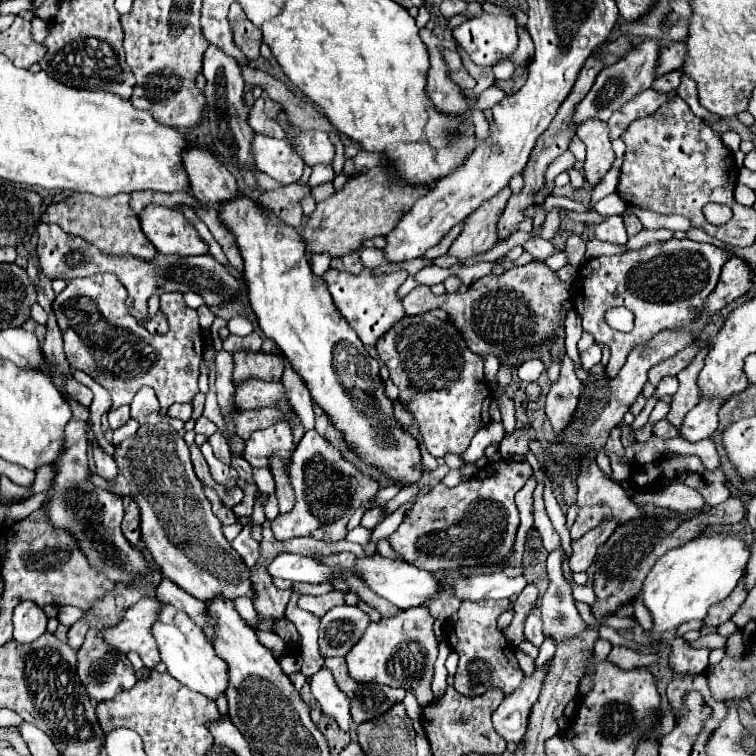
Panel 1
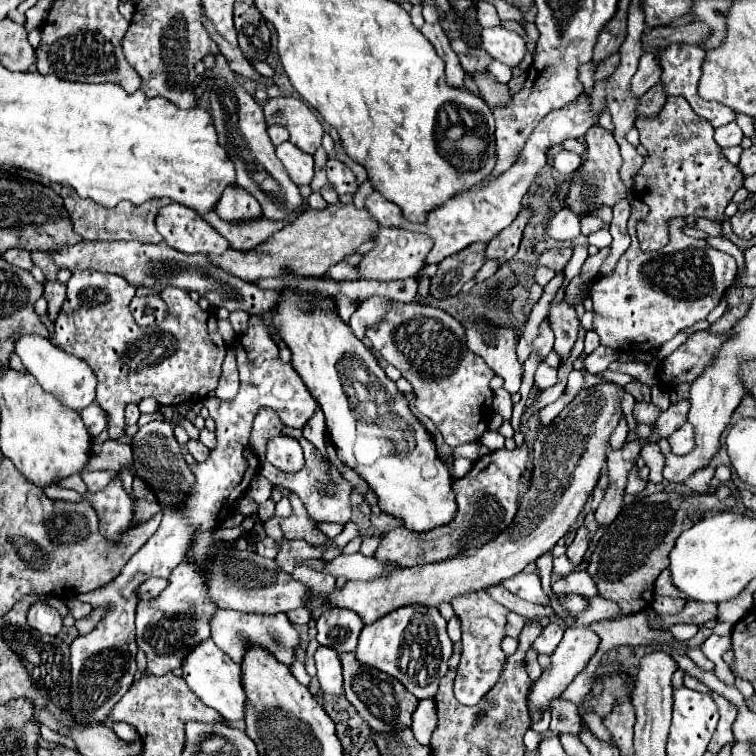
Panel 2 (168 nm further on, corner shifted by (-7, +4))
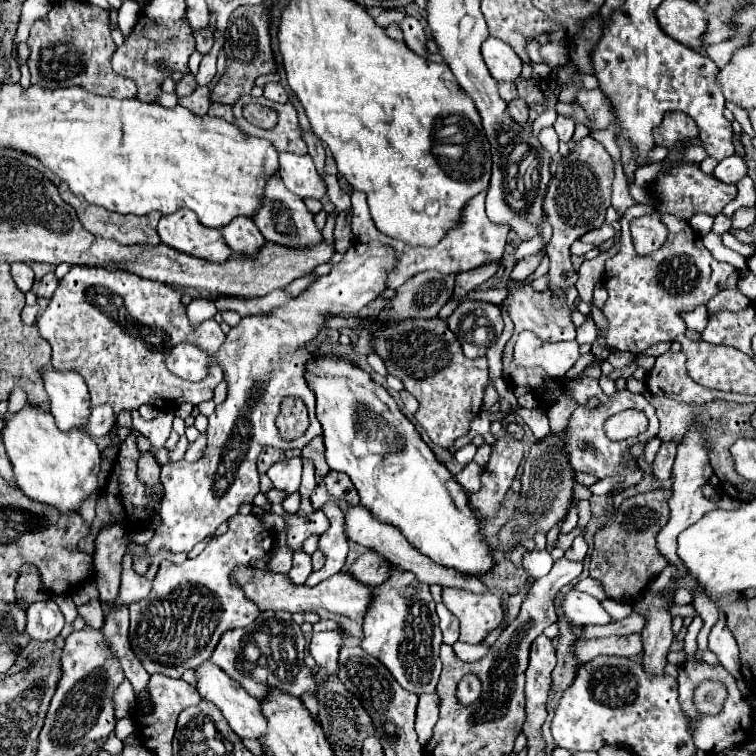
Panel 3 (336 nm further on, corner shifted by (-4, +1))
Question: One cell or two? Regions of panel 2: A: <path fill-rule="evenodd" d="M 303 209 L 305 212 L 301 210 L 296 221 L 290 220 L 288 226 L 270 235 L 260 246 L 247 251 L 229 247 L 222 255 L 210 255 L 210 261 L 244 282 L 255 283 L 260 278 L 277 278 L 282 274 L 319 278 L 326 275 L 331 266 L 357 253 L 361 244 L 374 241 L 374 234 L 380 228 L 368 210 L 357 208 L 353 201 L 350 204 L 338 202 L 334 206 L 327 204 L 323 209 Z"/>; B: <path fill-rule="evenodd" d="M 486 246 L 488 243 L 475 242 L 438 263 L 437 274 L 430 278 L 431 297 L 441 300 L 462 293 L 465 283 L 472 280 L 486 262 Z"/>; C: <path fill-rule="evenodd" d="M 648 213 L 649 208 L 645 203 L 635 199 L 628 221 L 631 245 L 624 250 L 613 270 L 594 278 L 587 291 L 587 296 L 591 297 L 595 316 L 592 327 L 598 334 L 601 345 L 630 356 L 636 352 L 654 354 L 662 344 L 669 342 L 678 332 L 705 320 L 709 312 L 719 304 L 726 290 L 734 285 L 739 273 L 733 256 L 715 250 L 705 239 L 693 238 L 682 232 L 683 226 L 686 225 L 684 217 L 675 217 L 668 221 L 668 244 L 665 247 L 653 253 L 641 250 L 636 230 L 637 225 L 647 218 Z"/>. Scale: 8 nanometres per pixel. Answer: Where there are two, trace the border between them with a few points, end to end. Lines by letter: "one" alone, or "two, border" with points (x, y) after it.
A: one
B: one
C: one

